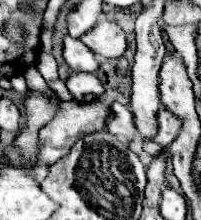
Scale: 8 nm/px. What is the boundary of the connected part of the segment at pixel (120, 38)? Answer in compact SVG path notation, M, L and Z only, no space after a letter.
M100 19L96 23L96 27L92 27L92 31L88 31L84 37L80 37L80 41L94 53L106 59L116 59L126 51L126 35L124 31L108 21L108 19Z

